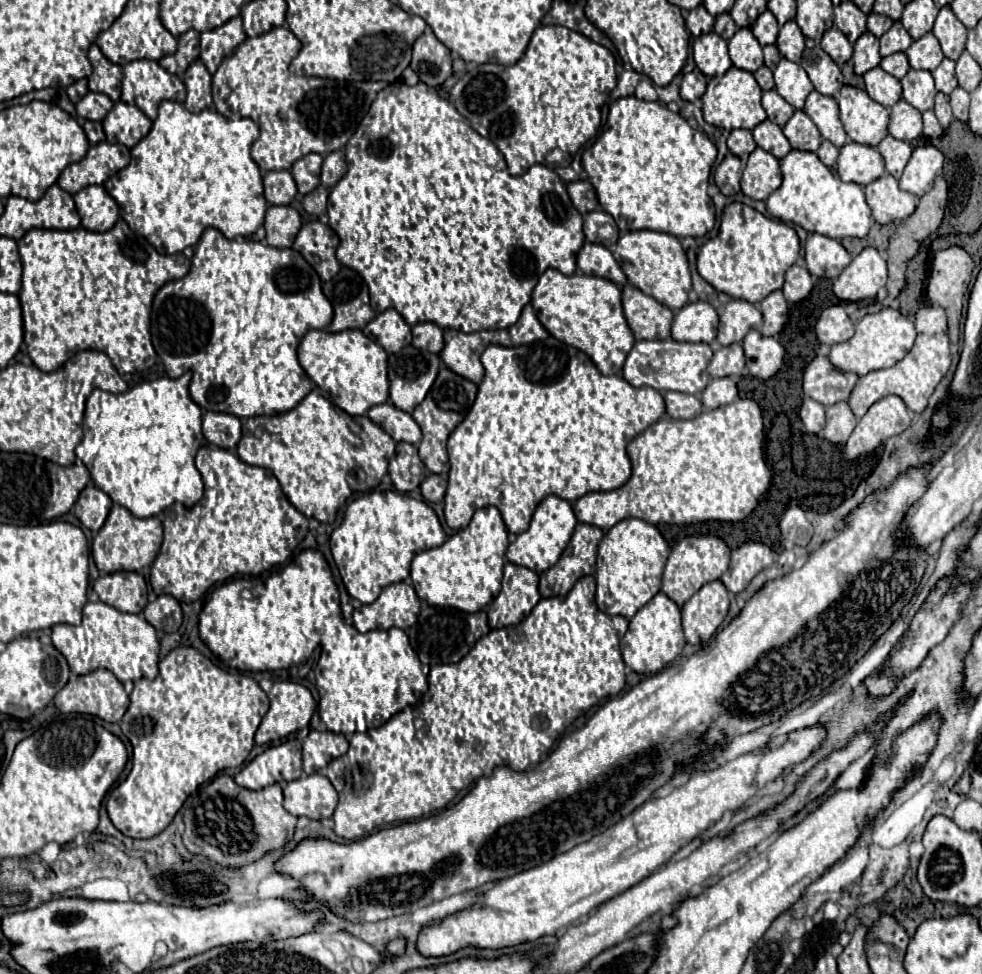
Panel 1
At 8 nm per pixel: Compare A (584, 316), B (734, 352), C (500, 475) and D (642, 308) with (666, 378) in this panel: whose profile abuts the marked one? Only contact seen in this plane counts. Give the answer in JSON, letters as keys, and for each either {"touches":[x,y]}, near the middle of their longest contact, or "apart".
{"A":{"touches":[625,358]},"B":{"touches":[708,364]},"C":{"touches":[640,386]},"D":{"touches":[652,339]}}

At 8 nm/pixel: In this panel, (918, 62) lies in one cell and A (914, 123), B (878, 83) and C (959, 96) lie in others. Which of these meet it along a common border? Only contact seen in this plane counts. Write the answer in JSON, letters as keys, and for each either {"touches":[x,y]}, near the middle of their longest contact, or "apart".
{"A":"apart","B":"apart","C":"apart"}

